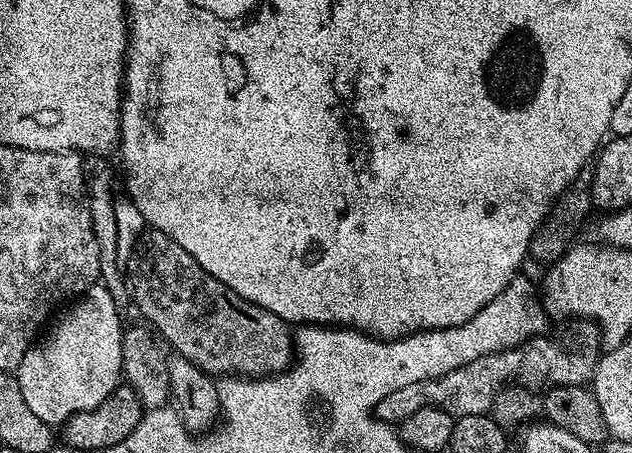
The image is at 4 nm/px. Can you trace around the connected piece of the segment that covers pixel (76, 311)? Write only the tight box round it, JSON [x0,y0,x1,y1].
[17,284,125,424]

